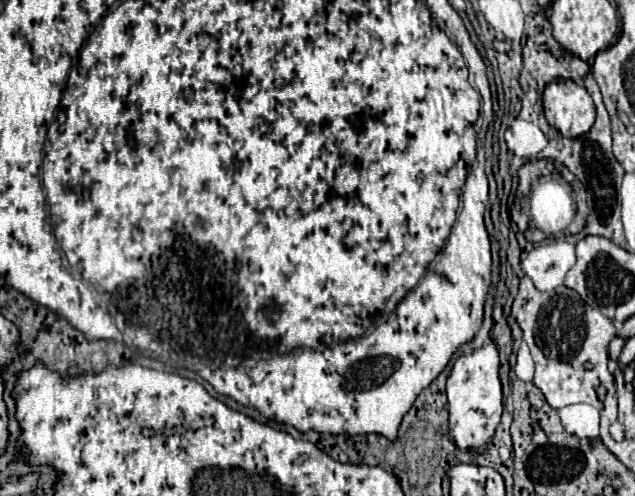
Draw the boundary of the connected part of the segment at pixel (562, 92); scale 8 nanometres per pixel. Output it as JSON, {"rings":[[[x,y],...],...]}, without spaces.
{"rings":[[[556,79],[544,89],[544,113],[548,123],[564,137],[580,137],[590,131],[596,119],[592,97],[584,85],[572,79]]]}

